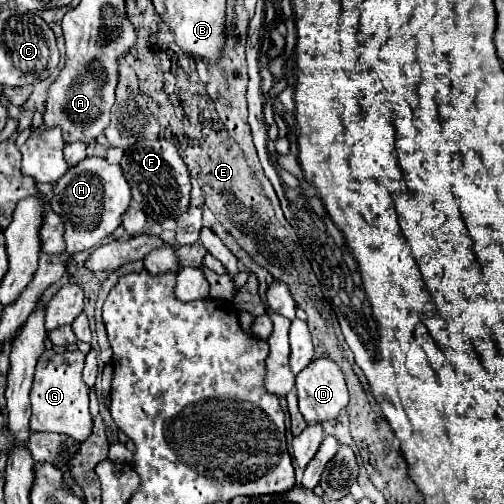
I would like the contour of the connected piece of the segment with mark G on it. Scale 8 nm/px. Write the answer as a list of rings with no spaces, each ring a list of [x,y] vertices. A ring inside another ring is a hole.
[[[46,350],[36,364],[36,374],[30,390],[32,402],[32,432],[66,432],[74,440],[86,440],[92,434],[92,414],[88,408],[88,386],[82,380],[84,354],[80,350]]]

